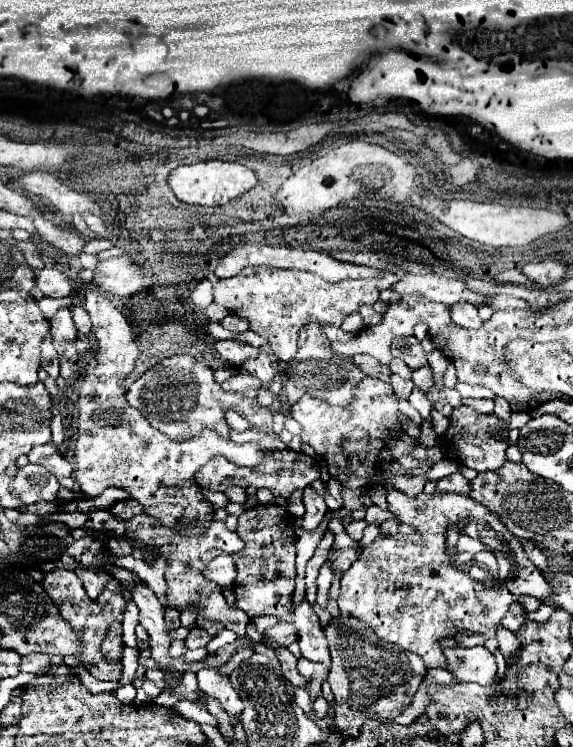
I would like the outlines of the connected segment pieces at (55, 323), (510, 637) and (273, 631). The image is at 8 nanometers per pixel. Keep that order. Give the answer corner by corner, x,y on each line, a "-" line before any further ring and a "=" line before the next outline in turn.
59,308
55,316
51,318
51,332
53,332
53,342
57,344
57,350
61,352
61,344
67,342
69,338
77,336
77,330
71,320
71,310
69,308
=
499,628
497,630
497,640
499,640
499,650
503,652
505,658
513,658
519,650
519,642
515,638
515,632
511,630
505,630
505,628
=
283,622
275,624
273,628
265,630
265,634
267,634
265,646
277,648
277,646
289,646
289,644
297,642
297,640
295,640
295,630
297,630
297,628
295,628
293,624
283,624

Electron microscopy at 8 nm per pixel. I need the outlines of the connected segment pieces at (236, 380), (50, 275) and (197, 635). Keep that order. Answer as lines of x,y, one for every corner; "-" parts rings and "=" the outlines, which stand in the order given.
233,374
227,382
221,384
221,388
229,390
229,392
239,392
247,398
255,398
257,390
261,388
261,382
249,374
=
45,266
43,270
39,270
37,288
41,288
43,294
49,298
71,296
71,292
73,292
67,277
54,266
=
193,628
185,640
187,648
193,650
193,648
201,648
201,646
207,646
209,642
213,640
213,636
205,630
205,628

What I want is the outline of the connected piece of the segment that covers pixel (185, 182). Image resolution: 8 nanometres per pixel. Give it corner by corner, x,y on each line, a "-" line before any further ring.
209,160
209,162
197,162
191,166
179,166
175,168
167,178
169,188
173,194
187,204
201,204
201,206
223,206
235,198
239,198
243,192
251,190
257,184
255,174
237,162
223,162
223,160

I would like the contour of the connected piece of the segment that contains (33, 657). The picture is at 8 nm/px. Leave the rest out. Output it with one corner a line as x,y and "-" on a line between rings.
27,654
21,658
21,672
37,672
47,664
49,664
47,654

